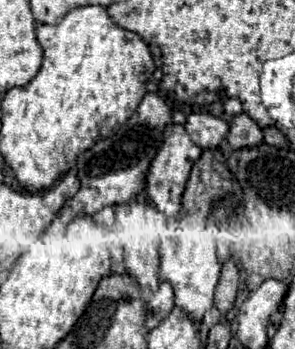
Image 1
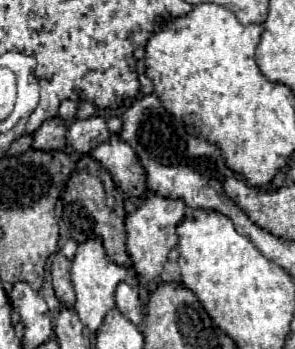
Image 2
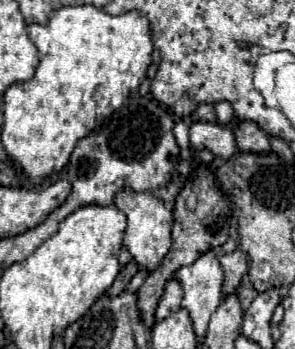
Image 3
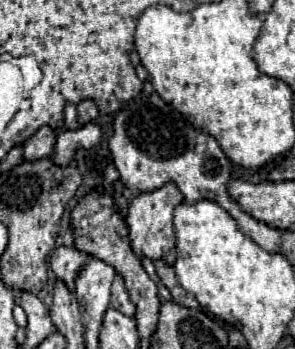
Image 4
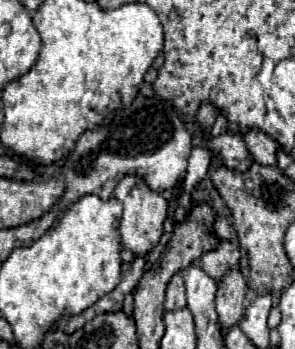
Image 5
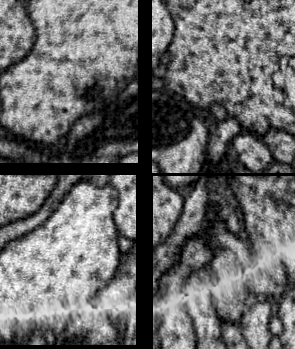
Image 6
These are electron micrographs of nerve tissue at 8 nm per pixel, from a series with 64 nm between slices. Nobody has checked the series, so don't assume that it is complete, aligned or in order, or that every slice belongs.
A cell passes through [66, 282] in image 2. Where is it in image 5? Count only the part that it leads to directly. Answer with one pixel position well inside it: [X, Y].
[225, 258]

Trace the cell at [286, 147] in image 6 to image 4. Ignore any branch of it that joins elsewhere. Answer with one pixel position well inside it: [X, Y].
[41, 146]

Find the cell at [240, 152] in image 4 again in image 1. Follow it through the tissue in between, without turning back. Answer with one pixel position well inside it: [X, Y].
[92, 77]

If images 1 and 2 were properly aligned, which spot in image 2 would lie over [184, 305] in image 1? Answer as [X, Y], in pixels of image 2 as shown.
[105, 304]

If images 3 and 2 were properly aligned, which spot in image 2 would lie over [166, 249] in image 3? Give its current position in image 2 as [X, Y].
[131, 249]

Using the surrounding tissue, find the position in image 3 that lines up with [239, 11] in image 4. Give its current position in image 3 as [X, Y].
[51, 13]

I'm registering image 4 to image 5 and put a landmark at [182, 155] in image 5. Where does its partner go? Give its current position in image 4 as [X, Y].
[112, 155]

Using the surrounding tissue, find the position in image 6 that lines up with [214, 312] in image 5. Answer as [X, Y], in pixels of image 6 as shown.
[213, 317]

